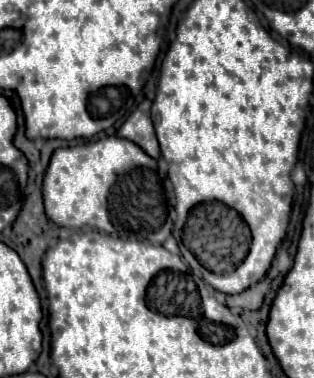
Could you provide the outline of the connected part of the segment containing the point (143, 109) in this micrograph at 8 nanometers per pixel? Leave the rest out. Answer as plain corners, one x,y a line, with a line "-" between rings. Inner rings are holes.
144,99
134,109
134,113
124,121
118,135
138,143
150,157
158,159
160,157
160,147
158,147
154,127
152,127
152,121
150,121
150,105
152,105
150,99

